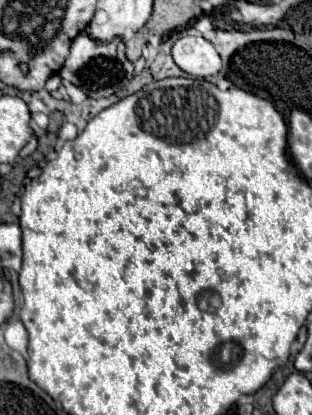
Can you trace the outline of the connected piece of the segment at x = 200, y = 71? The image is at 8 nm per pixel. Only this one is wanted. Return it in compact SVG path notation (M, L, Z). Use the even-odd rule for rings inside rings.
M179 37L173 45L175 63L191 77L211 77L221 69L221 57L203 37Z

